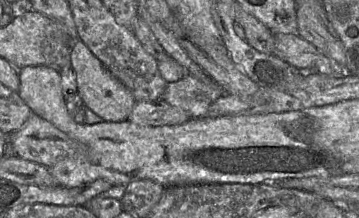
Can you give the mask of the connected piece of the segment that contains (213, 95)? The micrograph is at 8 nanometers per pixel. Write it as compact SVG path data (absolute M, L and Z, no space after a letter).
M191 75L168 83L161 99L186 111L191 118L205 117L209 106L224 94L217 84L205 84Z

